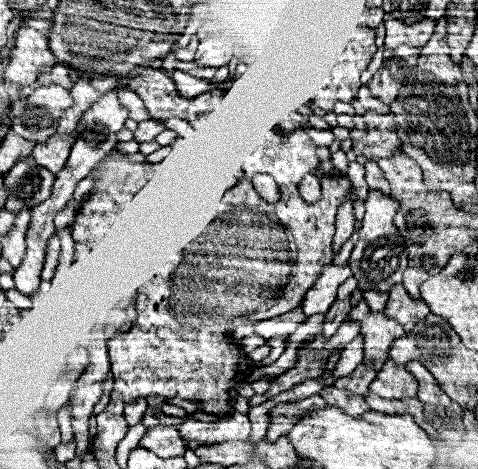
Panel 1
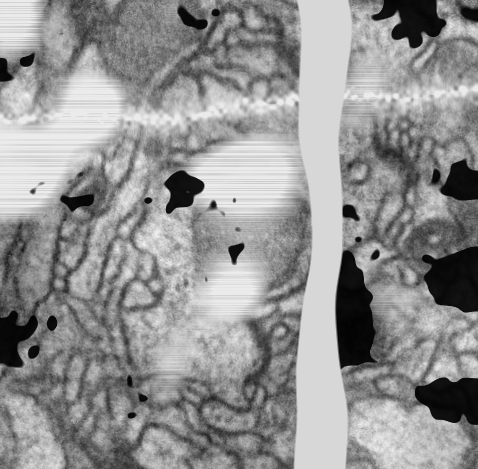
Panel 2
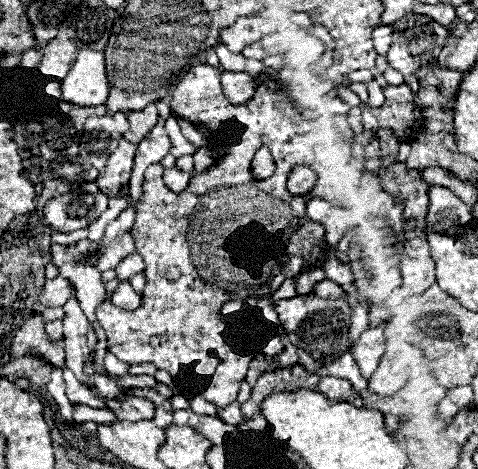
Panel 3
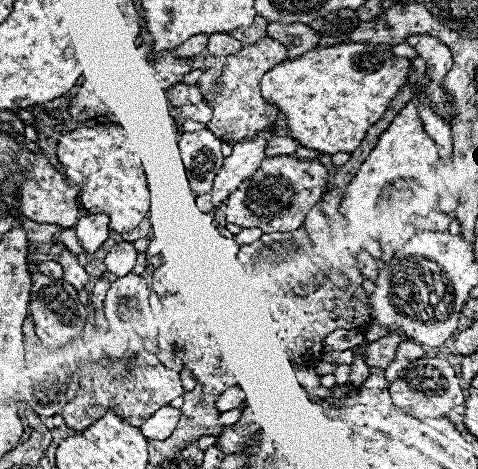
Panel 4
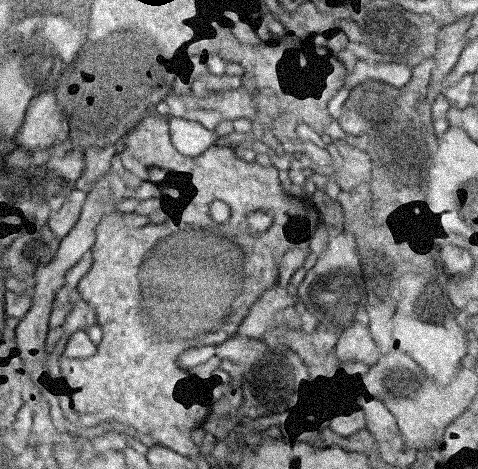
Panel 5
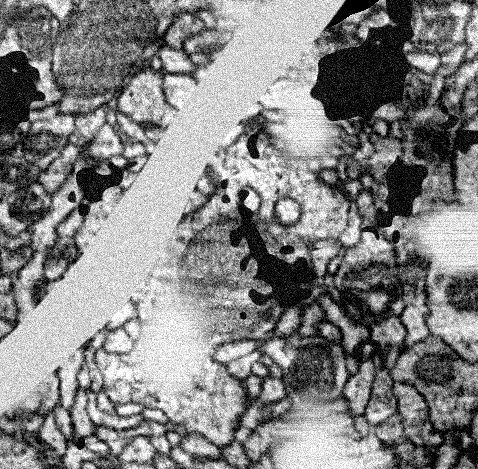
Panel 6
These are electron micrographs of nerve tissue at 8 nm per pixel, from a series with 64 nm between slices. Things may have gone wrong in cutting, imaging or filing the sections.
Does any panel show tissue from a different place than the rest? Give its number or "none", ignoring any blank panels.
4

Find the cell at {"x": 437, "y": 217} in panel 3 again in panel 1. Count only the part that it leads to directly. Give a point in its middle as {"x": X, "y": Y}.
{"x": 459, "y": 292}

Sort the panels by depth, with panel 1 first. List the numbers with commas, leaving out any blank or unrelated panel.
1, 2, 5, 6, 3

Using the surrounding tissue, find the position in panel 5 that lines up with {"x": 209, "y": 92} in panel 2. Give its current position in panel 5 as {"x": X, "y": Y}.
{"x": 178, "y": 132}

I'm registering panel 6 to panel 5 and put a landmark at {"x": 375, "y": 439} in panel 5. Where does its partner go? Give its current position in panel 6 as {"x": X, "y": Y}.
{"x": 406, "y": 423}

